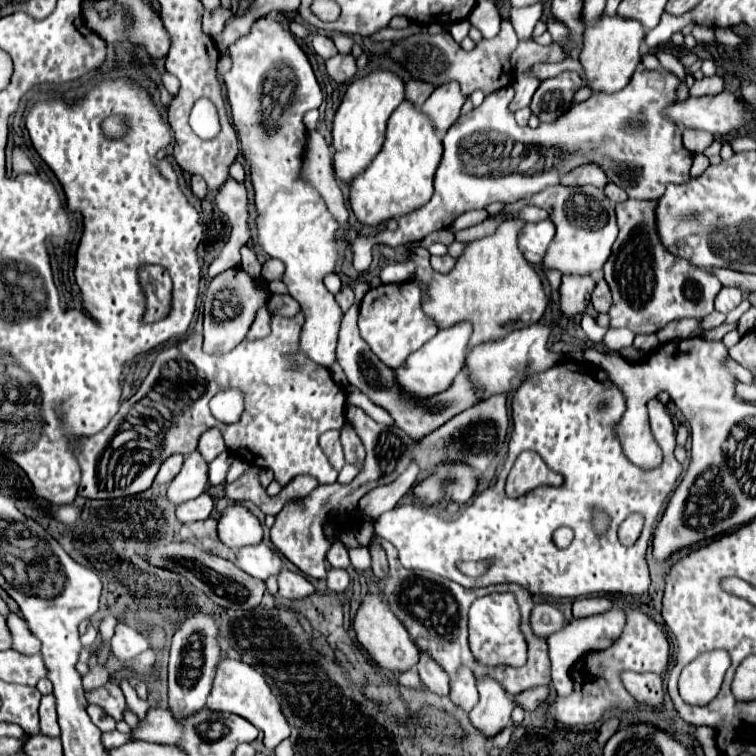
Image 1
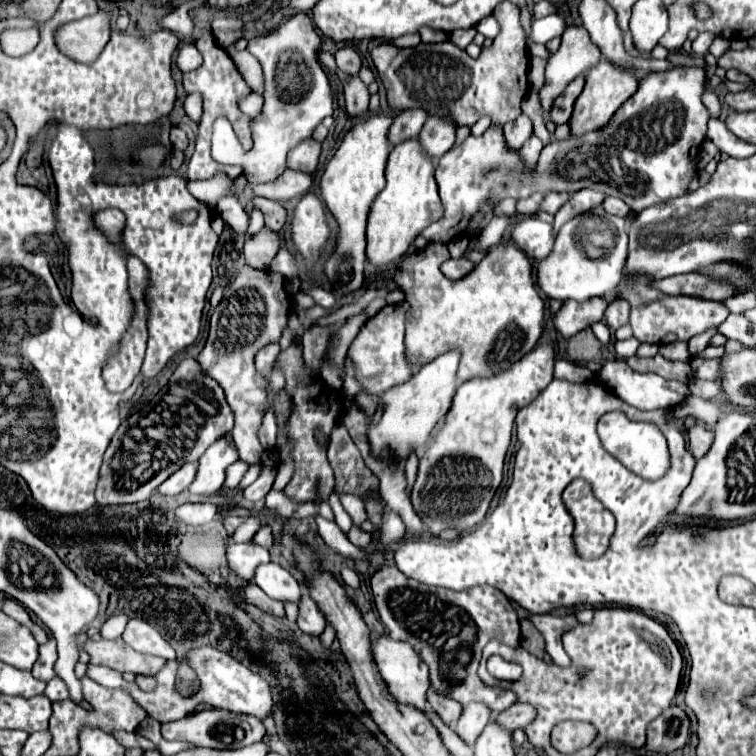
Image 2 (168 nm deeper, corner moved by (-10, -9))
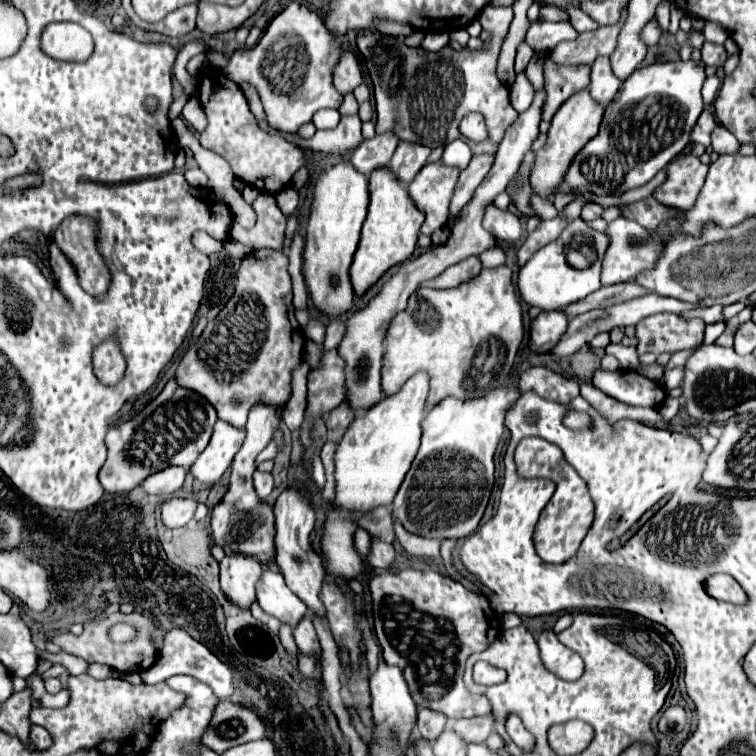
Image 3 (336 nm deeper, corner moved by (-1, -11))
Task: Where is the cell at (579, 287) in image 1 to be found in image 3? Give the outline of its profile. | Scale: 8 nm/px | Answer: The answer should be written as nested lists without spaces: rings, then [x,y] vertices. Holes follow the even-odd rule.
[[[563,310],[553,312],[541,312],[531,322],[531,350],[535,352],[551,352],[561,336],[565,334],[569,326],[569,316]]]

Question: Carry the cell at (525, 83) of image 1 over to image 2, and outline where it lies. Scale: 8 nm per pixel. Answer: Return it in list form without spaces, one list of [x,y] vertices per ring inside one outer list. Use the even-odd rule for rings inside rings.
[[[518,116],[512,124],[504,124],[502,126],[502,134],[504,134],[504,142],[510,150],[520,150],[520,146],[530,138],[532,132],[532,122],[528,116]]]

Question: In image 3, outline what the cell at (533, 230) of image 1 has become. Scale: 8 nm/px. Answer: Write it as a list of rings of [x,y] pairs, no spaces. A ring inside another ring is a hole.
[[[493,204],[485,210],[485,228],[499,240],[507,244],[517,244],[525,240],[527,230],[521,224],[521,218],[509,210],[499,210]]]

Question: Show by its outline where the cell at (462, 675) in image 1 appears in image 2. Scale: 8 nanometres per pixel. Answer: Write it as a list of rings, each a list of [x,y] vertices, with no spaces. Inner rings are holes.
[[[474,702],[474,704],[464,706],[462,716],[460,716],[458,724],[456,724],[456,734],[458,734],[468,746],[472,746],[472,744],[476,742],[478,734],[484,730],[486,722],[490,722],[490,716],[492,716],[492,712],[490,712],[484,704],[476,704],[476,702]]]

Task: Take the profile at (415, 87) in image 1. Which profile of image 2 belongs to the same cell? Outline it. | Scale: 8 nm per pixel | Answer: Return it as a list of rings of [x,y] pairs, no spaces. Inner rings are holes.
[[[412,108],[412,110],[406,110],[406,112],[400,112],[390,130],[388,130],[388,142],[390,146],[396,146],[400,144],[402,140],[412,140],[418,136],[422,124],[426,122],[428,114],[422,110],[422,108]]]

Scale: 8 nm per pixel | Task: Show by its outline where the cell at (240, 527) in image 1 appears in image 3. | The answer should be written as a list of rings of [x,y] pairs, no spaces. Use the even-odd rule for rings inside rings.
[[[243,554],[223,556],[219,562],[221,588],[229,600],[241,608],[249,608],[255,600],[255,582],[261,574],[261,564]]]

